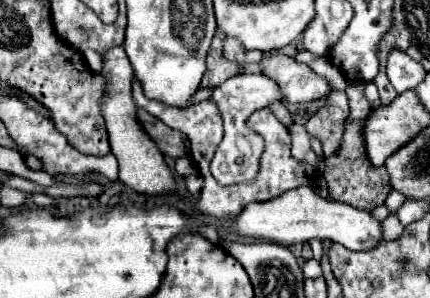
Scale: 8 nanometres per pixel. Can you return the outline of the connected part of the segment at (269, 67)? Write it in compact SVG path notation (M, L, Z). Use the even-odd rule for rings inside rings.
M285 54L263 58L261 72L273 78L281 86L285 98L293 104L307 104L313 100L327 98L331 94L331 86L325 78L317 76L307 64L299 64Z

